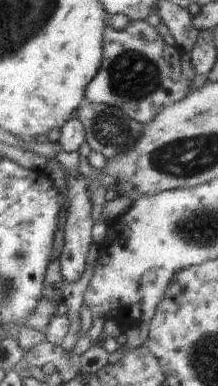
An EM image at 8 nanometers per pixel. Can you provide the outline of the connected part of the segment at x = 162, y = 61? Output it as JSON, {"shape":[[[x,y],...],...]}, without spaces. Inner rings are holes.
{"shape":[[[106,20],[101,68],[85,88],[85,98],[119,108],[140,124],[149,123],[158,111],[189,93],[190,82],[181,71],[181,55],[179,48],[171,49],[146,21],[130,20],[125,29],[117,31]]]}

